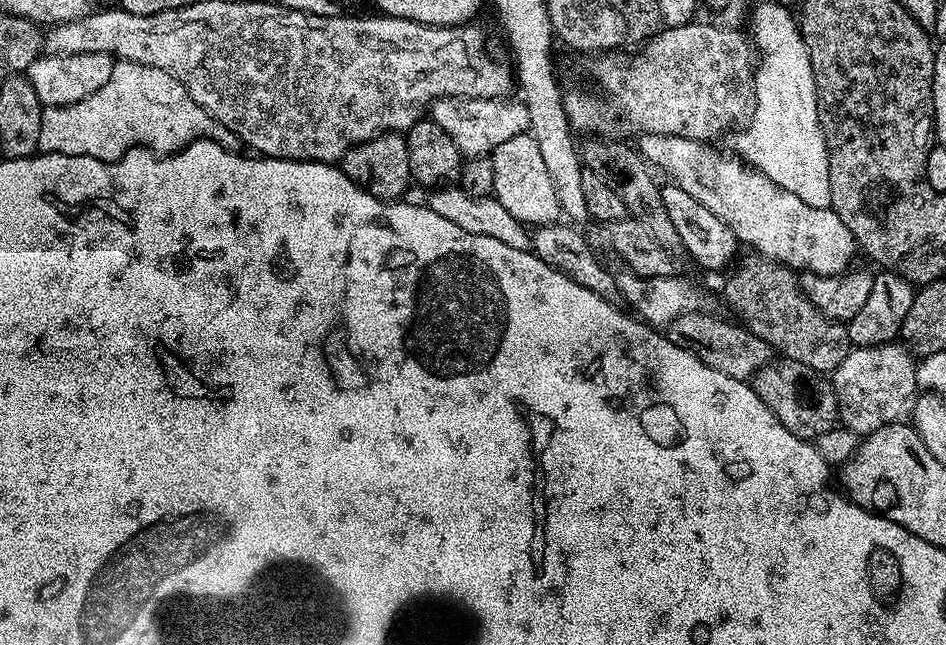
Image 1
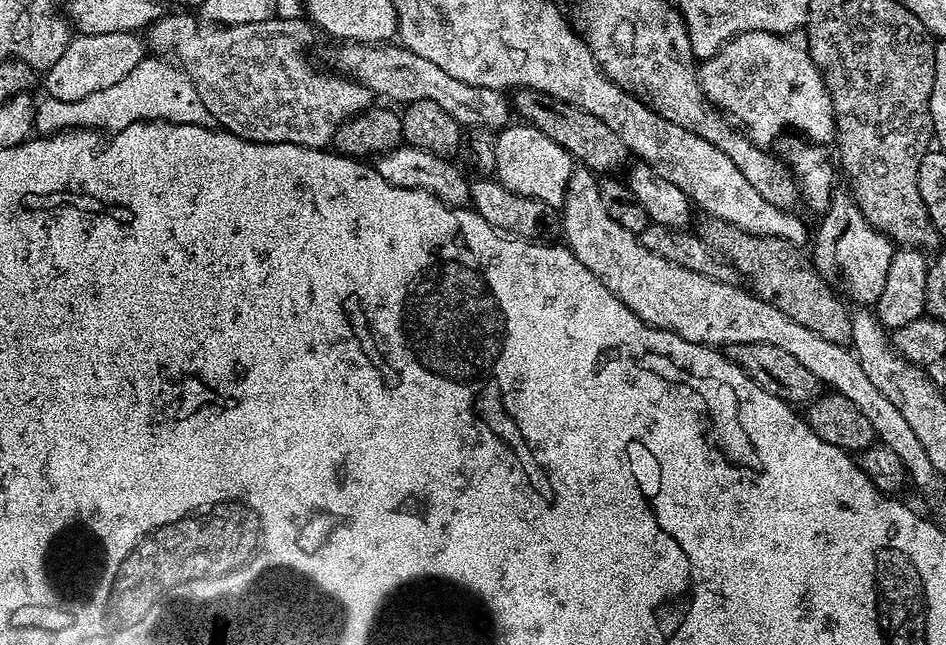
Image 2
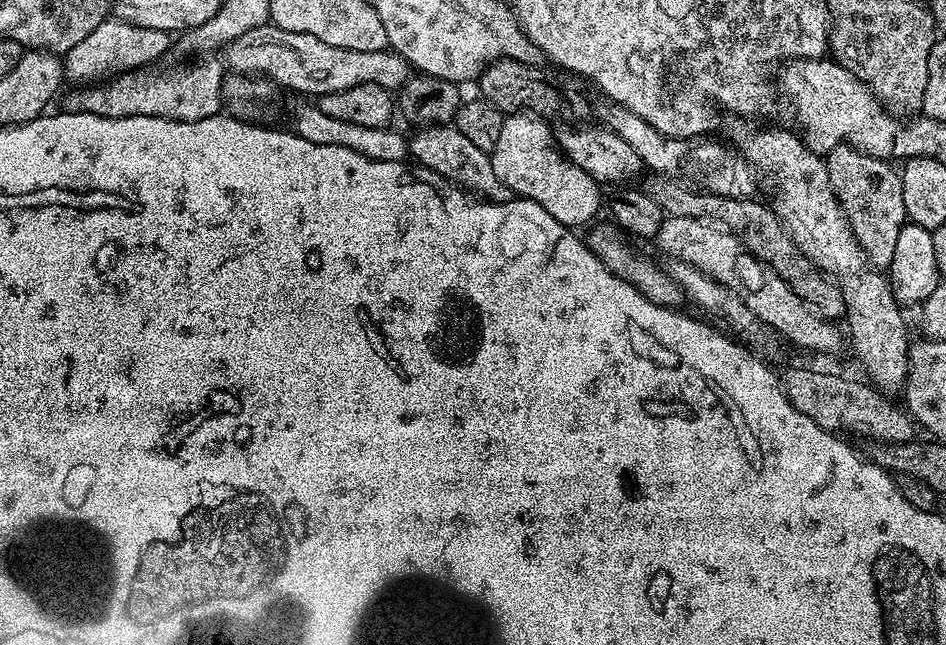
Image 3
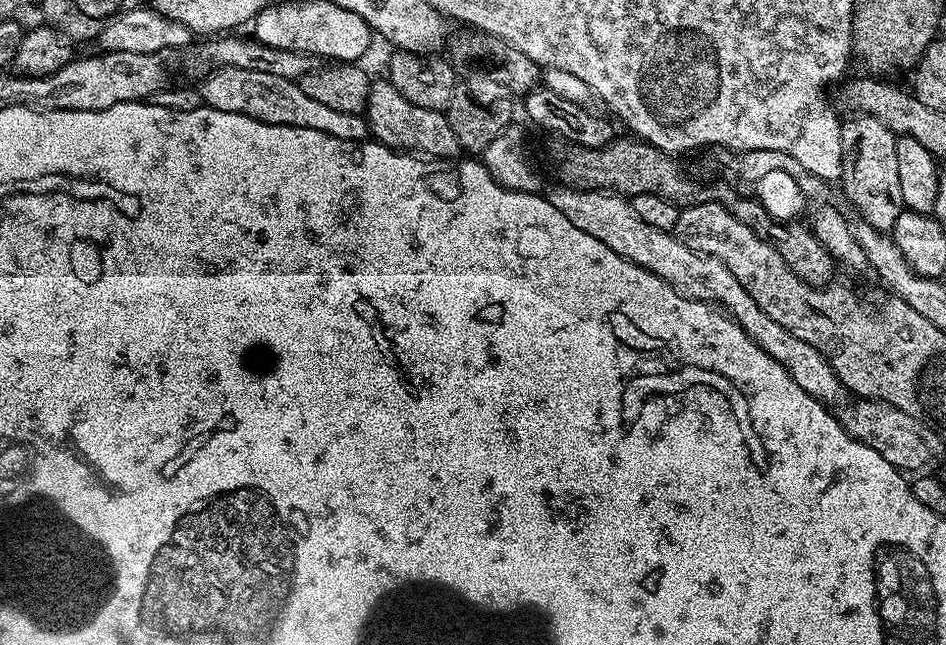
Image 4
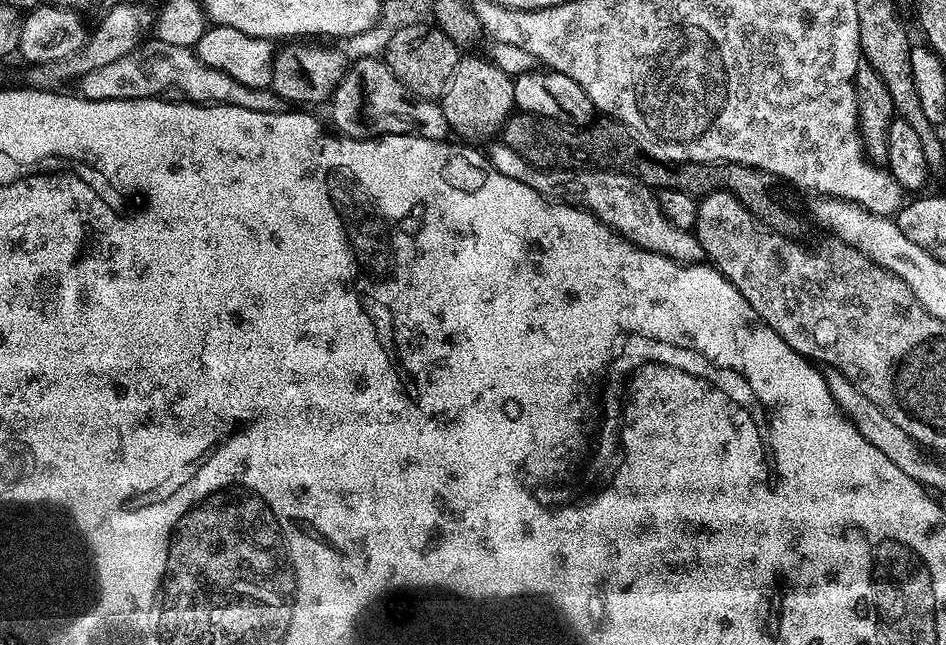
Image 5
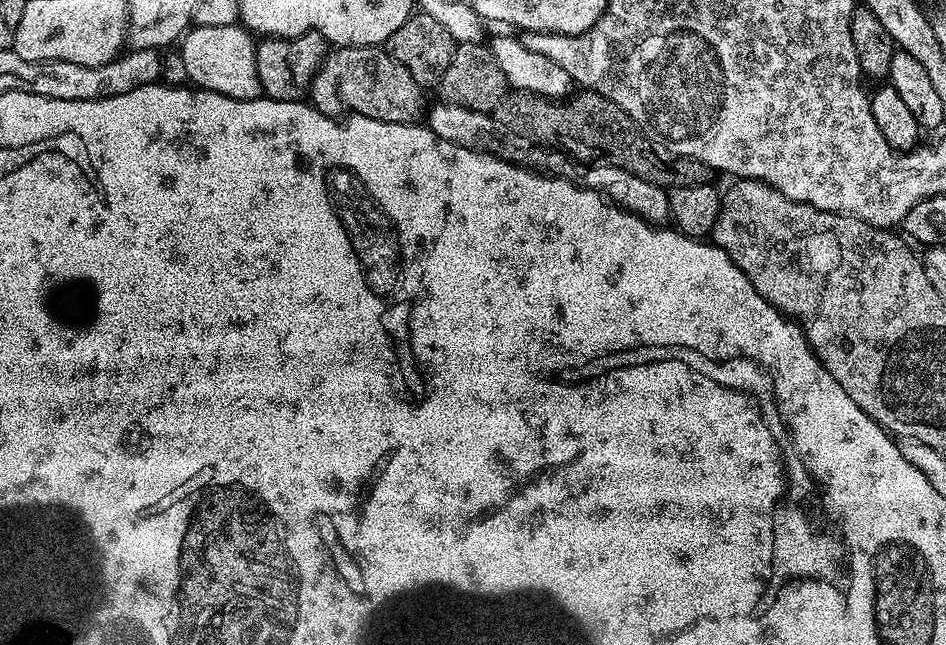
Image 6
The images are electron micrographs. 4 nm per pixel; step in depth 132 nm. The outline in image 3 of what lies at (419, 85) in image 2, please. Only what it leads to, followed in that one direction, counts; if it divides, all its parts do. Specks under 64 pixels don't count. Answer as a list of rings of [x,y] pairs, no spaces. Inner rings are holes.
[[[266,23],[246,34],[238,34],[222,49],[224,60],[236,74],[259,74],[275,85],[292,92],[305,92],[305,97],[319,98],[334,90],[350,90],[359,84],[377,84],[389,90],[399,90],[410,79],[410,65],[396,52],[358,52],[326,46],[310,34],[294,34],[274,23]]]

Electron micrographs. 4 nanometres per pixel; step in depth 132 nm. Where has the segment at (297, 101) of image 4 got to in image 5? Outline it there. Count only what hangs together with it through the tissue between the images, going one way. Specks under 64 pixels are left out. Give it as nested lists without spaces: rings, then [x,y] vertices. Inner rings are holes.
[[[155,38],[145,39],[137,44],[130,54],[110,62],[99,70],[90,70],[82,78],[82,95],[86,100],[151,100],[159,97],[167,88],[181,92],[181,97],[198,104],[229,104],[242,106],[246,110],[278,112],[282,108],[282,98],[271,87],[255,88],[243,85],[230,74],[207,65],[199,59],[193,49],[174,46]]]

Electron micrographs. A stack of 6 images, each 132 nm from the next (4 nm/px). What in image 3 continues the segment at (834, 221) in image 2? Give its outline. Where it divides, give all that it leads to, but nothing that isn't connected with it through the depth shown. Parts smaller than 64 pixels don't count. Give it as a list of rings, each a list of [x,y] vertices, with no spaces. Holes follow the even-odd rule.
[[[848,144],[834,146],[826,154],[830,186],[838,198],[845,218],[850,222],[858,242],[875,268],[887,270],[892,265],[898,243],[898,230],[906,222],[899,171],[886,160],[860,152]]]

